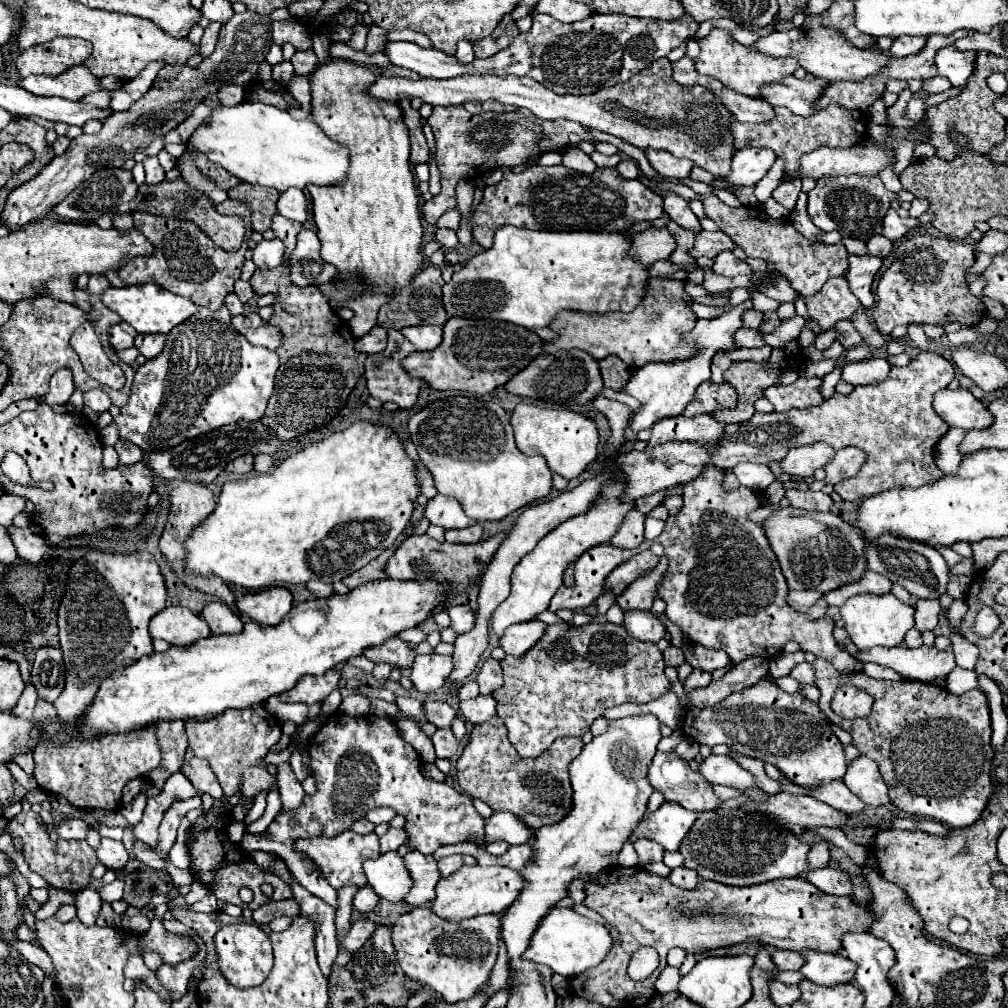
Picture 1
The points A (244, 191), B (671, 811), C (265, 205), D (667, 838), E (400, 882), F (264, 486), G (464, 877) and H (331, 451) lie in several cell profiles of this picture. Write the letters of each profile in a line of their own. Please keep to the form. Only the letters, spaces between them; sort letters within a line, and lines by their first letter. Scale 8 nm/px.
A C
B D
E
F H
G

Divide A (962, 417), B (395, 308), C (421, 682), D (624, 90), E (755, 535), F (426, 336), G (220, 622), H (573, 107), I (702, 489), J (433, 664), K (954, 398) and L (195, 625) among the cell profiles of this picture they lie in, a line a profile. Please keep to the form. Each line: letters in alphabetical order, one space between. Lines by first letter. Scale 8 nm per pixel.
A K
B
C J
D H
E I
F
G
L

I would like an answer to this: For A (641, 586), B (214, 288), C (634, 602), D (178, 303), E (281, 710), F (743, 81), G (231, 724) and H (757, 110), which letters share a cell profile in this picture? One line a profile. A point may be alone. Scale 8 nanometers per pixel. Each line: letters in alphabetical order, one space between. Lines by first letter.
A C
B
D
E
F
G
H

